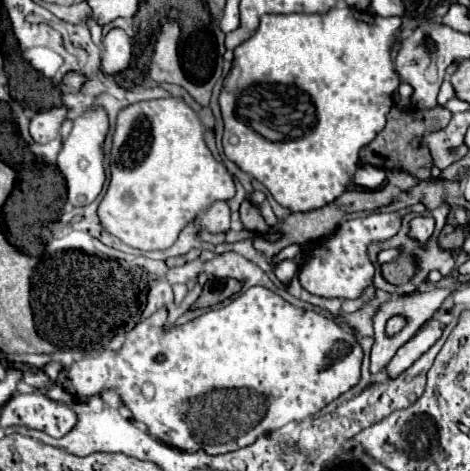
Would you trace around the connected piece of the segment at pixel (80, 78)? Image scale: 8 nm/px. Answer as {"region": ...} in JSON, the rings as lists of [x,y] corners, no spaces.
{"region":[[[68,72],[62,82],[64,82],[72,92],[80,92],[82,86],[84,86],[84,82],[86,82],[86,76],[80,74],[80,72]]]}

